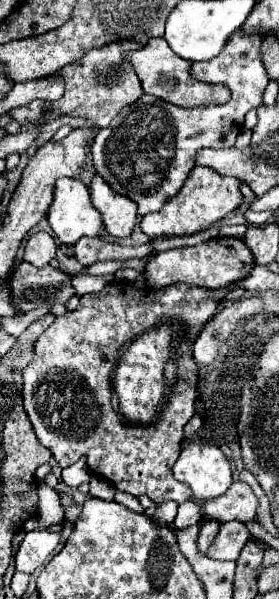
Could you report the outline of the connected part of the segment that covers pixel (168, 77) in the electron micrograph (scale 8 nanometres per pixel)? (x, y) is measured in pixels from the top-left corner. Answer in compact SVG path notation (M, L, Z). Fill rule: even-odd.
M150 39L148 45L144 45L142 49L126 53L124 61L132 65L134 73L138 75L138 79L142 83L144 93L150 93L150 95L154 95L154 97L158 97L162 101L174 103L178 107L198 107L198 105L210 105L210 103L220 105L220 103L226 103L230 99L228 87L206 85L206 83L196 81L190 75L190 61L178 57L168 47L168 43L164 39Z

